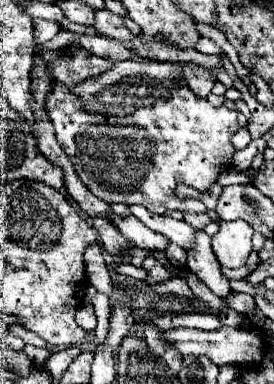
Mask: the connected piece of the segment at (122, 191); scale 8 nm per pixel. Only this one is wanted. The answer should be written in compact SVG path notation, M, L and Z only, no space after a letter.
M66 47L72 55L70 61L54 61L54 77L58 77L58 89L46 99L46 109L56 129L56 139L78 177L90 193L106 203L142 205L152 213L164 215L166 211L204 213L206 207L198 199L180 199L176 195L178 181L206 193L212 183L226 169L232 167L234 145L232 137L240 129L236 111L226 107L212 107L206 99L196 97L188 85L182 85L170 101L136 109L130 115L102 117L78 109L78 99L70 95L70 89L86 77L100 75L112 63L88 53L86 49Z

